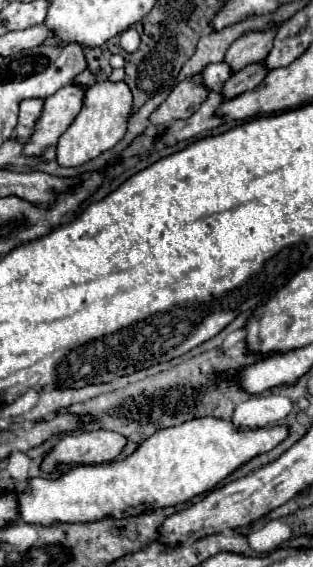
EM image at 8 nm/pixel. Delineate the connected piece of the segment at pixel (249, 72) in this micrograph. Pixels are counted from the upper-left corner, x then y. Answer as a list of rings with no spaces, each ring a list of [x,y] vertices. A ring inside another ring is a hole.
[[[264,61],[260,63],[254,63],[252,67],[244,67],[244,71],[238,71],[234,73],[226,83],[224,87],[220,89],[220,95],[224,99],[234,99],[246,91],[252,91],[254,87],[258,87],[262,83],[262,79],[266,77],[266,67],[264,67]]]

